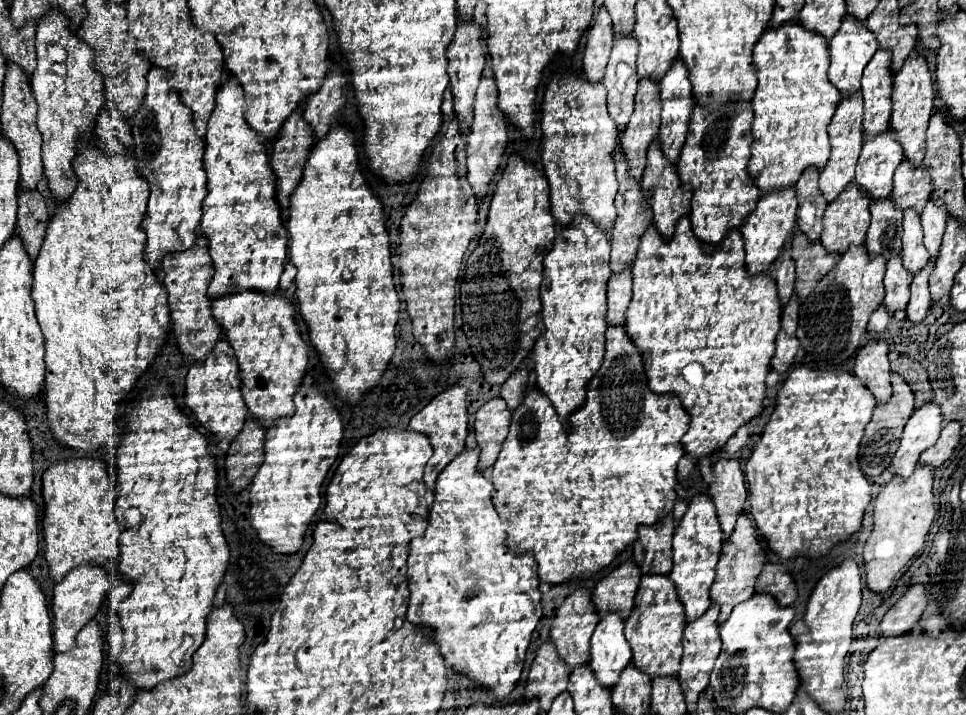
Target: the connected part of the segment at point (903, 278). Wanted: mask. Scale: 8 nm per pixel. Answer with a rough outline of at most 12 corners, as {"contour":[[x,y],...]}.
{"contour":[[902,254],[888,260],[884,306],[906,308],[912,274],[904,270]]}

